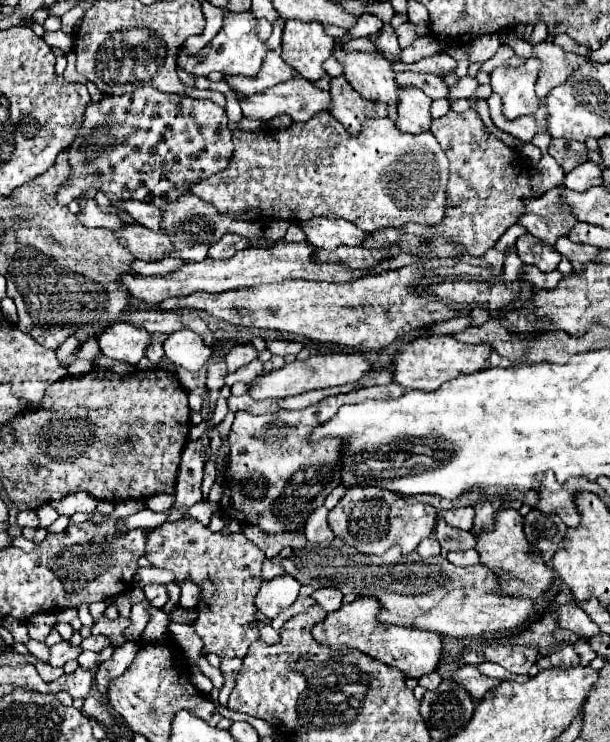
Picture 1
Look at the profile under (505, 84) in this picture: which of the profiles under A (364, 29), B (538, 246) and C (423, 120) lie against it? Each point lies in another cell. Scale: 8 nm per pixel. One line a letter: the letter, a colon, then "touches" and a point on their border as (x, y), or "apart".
A: apart
B: apart
C: apart

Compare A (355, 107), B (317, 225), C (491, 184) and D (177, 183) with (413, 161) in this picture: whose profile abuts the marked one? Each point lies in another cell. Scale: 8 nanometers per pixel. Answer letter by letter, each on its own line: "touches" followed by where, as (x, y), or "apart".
A: touches (361, 124)
B: touches (340, 218)
C: touches (445, 190)
D: touches (221, 170)

